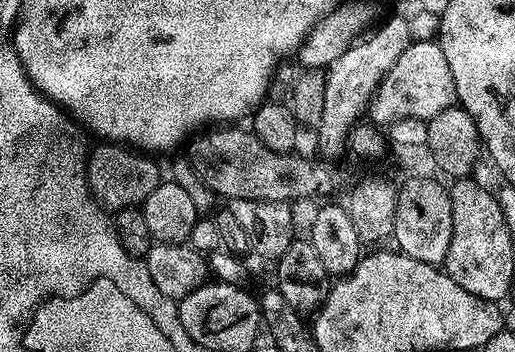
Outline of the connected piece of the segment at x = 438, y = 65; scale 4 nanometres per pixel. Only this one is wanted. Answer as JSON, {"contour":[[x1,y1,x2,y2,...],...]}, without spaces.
{"contour":[[413,41,412,45,406,48,406,52,398,56,398,60,376,87,376,93,369,101,366,114,377,127,387,128,398,120,433,118,455,102,456,89,450,76,450,64,446,64,446,56,439,41]]}

